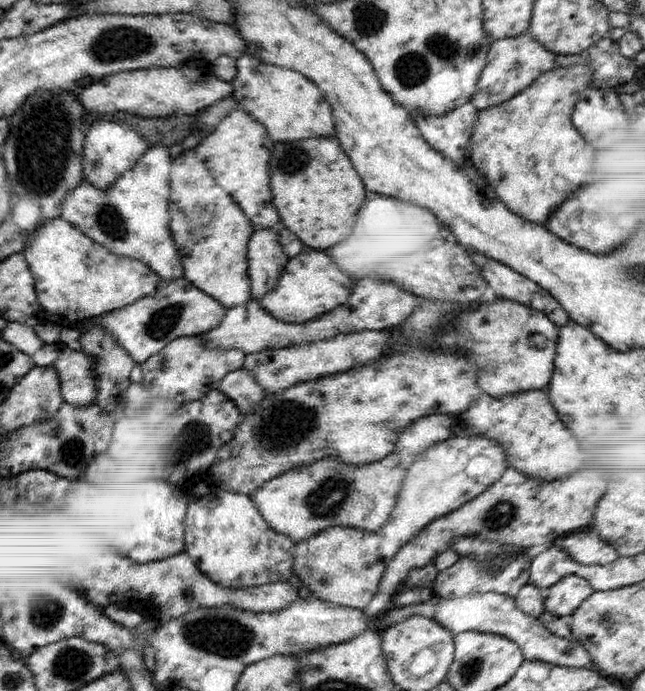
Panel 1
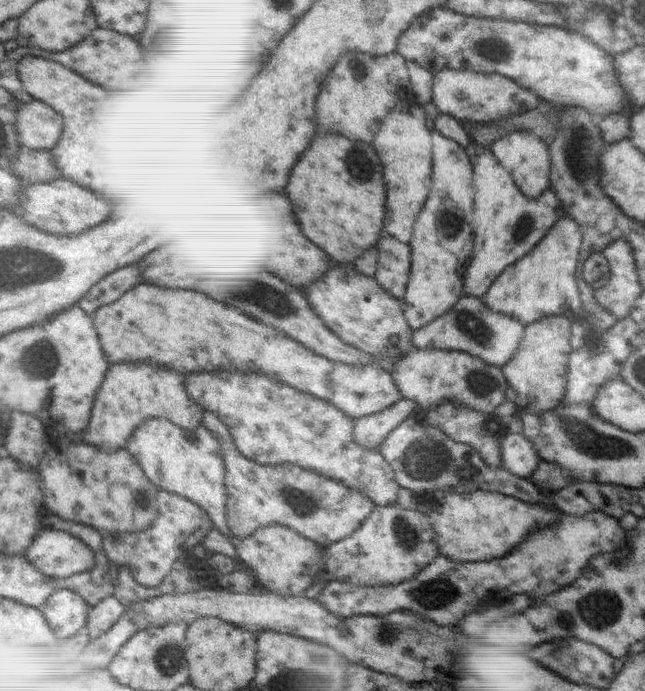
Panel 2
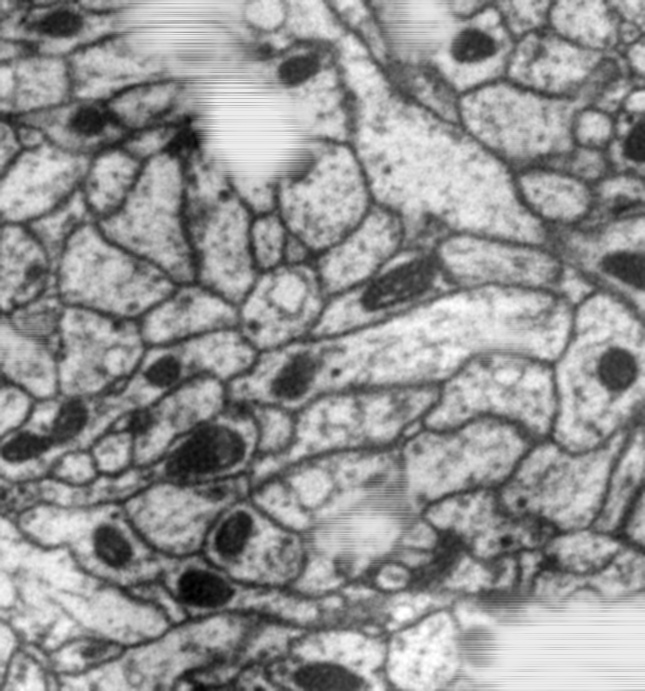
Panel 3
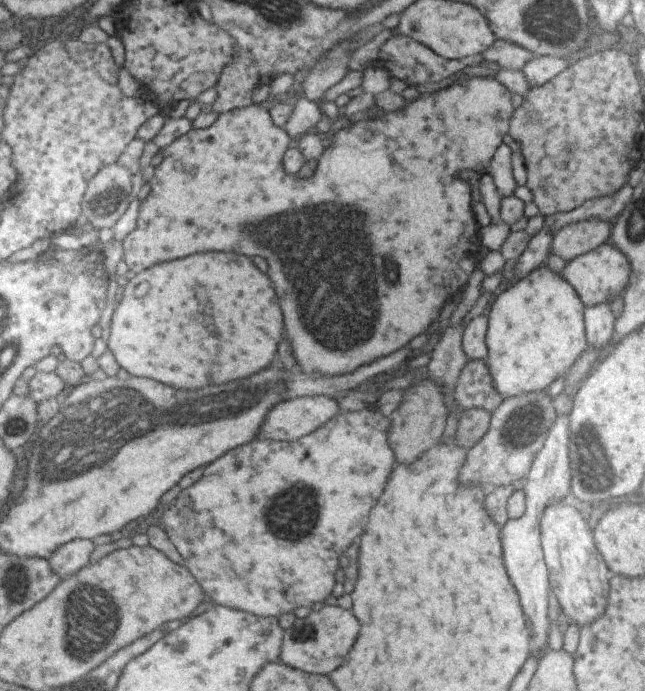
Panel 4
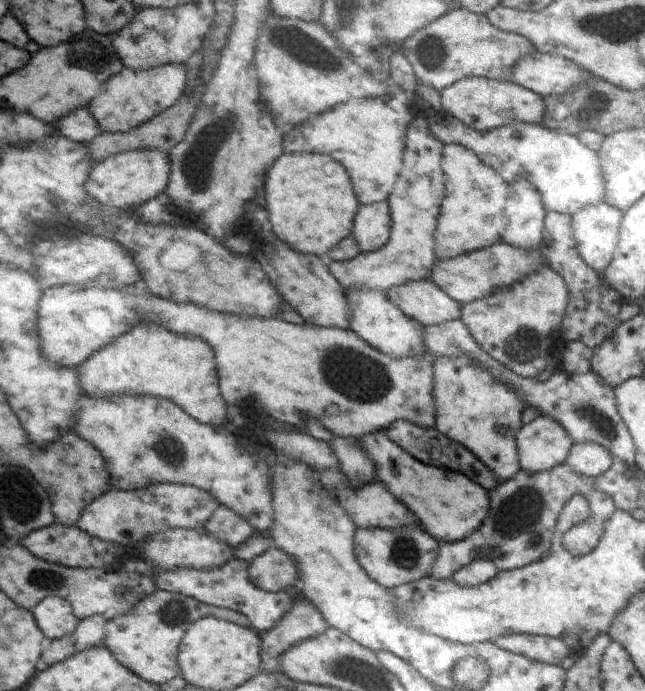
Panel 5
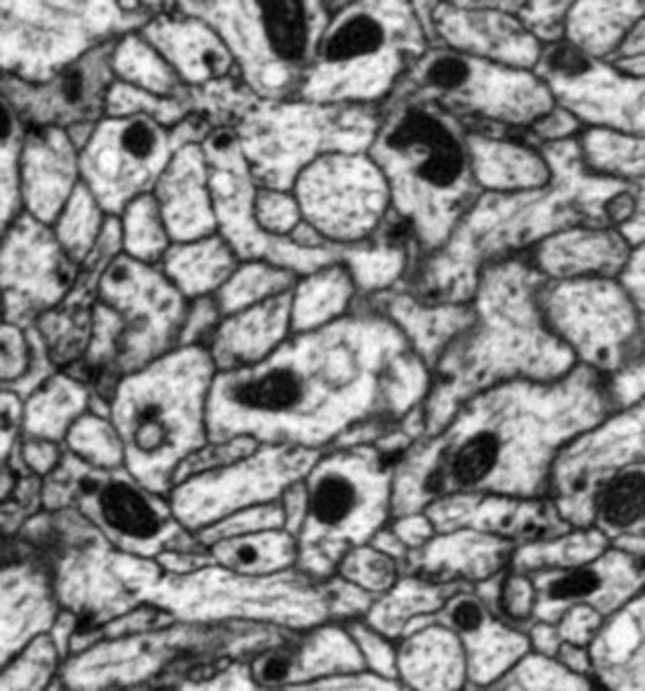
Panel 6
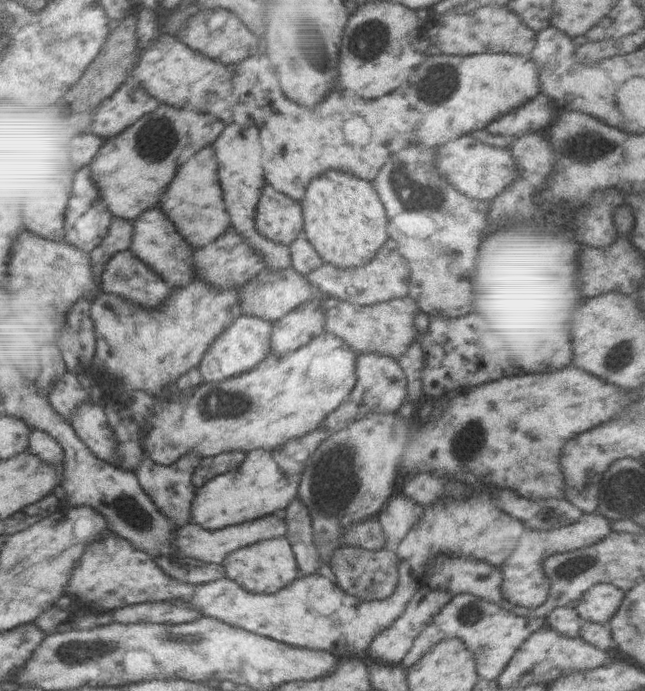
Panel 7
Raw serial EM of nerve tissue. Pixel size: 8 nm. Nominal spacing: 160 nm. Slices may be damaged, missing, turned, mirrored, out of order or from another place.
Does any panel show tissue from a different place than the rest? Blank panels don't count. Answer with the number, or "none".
4

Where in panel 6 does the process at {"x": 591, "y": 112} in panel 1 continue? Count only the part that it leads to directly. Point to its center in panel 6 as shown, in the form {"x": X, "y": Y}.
{"x": 560, "y": 125}

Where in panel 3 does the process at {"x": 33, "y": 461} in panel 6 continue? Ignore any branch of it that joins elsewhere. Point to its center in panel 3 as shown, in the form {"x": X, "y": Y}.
{"x": 79, "y": 468}

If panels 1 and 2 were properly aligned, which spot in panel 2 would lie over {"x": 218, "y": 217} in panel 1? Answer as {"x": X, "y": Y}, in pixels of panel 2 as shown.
{"x": 441, "y": 232}

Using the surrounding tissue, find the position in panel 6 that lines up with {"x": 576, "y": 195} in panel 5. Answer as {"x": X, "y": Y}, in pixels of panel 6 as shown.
{"x": 77, "y": 195}

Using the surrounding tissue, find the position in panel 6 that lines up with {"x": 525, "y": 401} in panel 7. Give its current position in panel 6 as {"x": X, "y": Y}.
{"x": 537, "y": 400}

